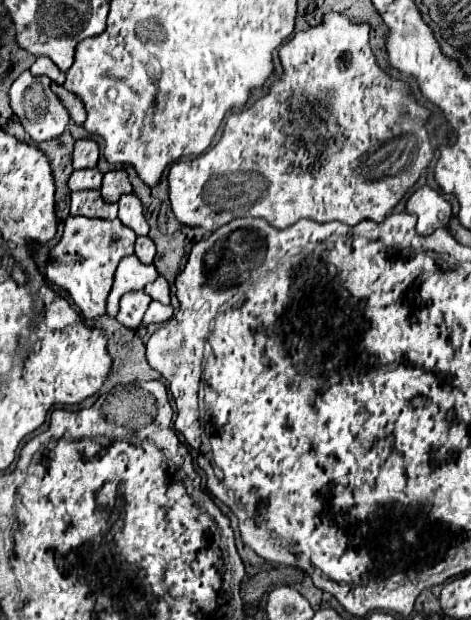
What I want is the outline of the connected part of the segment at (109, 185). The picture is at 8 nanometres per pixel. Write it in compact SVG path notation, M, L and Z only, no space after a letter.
M112 169L112 171L104 173L104 181L102 181L100 191L102 191L102 197L106 203L116 203L120 199L120 195L132 193L128 173L124 169Z

